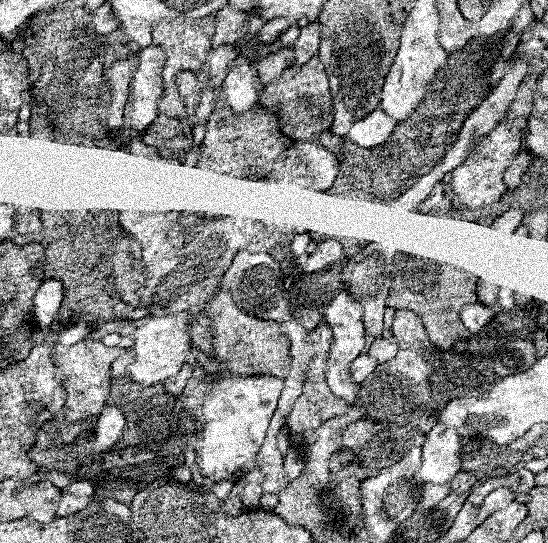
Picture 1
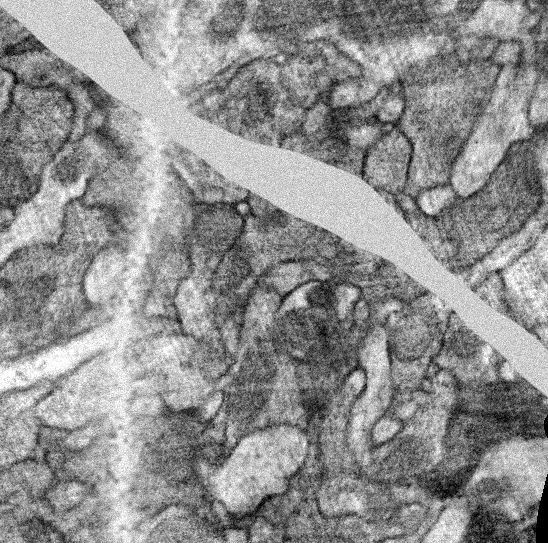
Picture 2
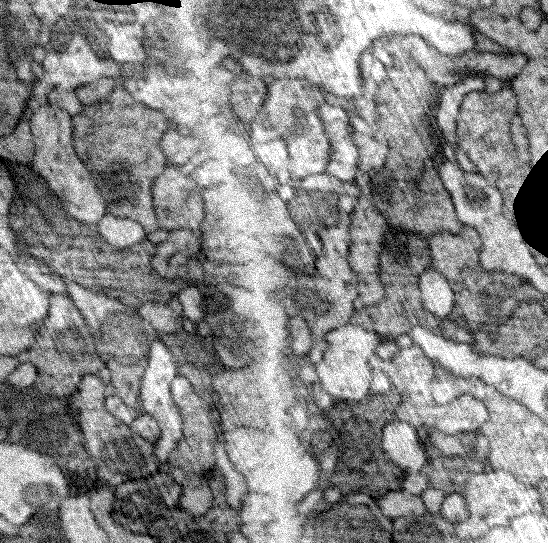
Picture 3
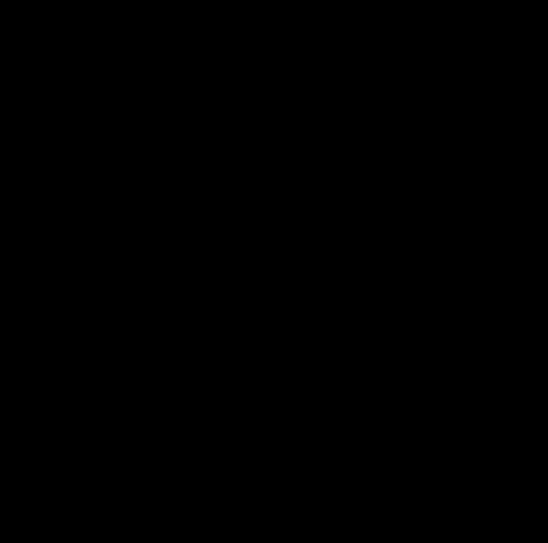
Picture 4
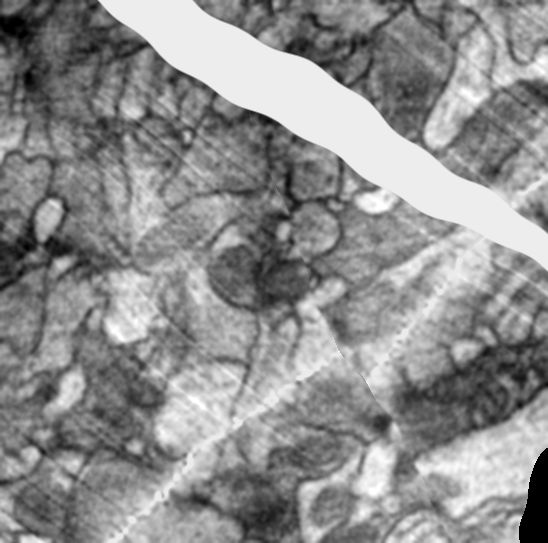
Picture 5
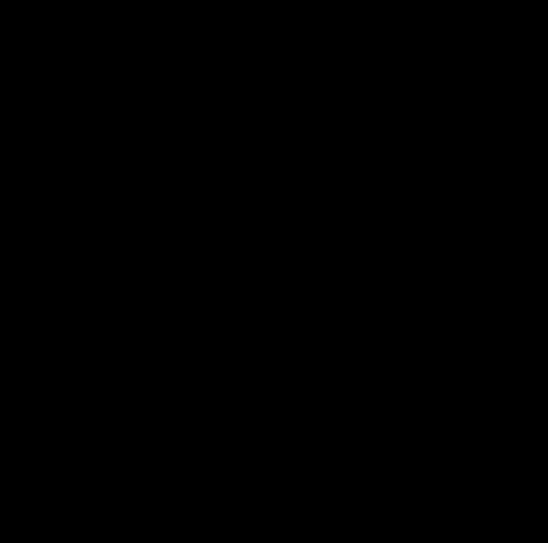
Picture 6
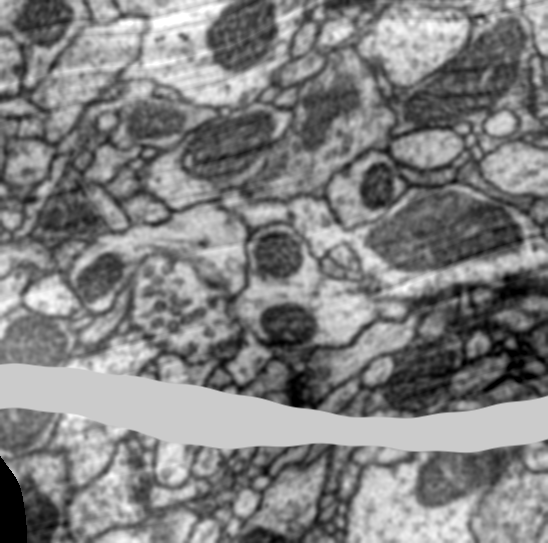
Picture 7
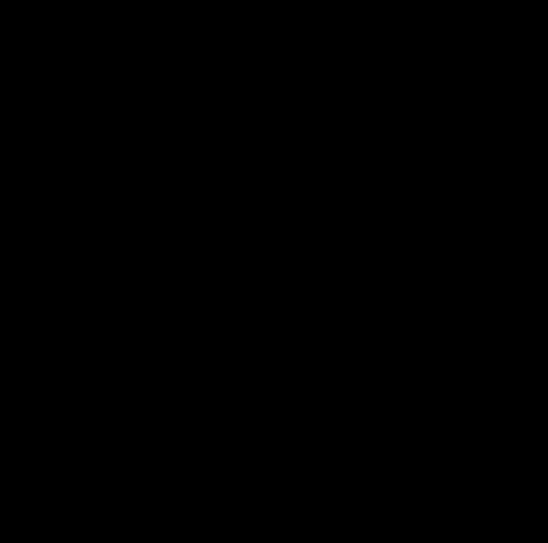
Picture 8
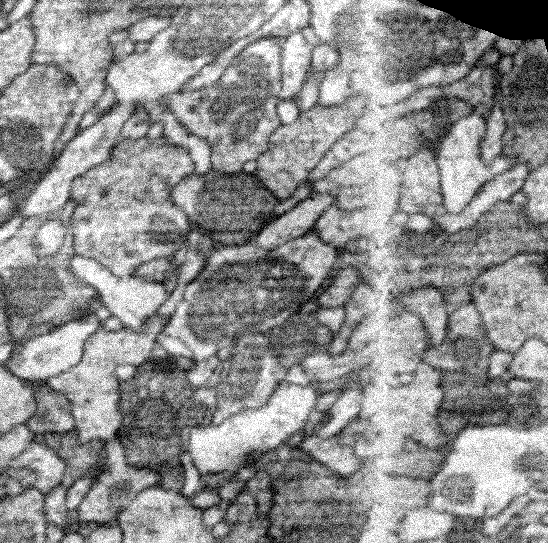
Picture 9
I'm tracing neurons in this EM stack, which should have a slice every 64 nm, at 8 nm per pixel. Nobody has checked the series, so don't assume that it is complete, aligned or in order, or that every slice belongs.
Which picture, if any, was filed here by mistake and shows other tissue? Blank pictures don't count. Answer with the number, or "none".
7

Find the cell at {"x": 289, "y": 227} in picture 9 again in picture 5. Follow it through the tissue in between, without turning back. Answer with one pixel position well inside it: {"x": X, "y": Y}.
{"x": 204, "y": 327}

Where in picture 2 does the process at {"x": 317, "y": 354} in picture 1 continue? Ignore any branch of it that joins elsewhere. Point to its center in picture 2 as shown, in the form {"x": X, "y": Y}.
{"x": 334, "y": 458}

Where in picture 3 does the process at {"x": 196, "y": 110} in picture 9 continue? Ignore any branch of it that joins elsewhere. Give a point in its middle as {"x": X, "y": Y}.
{"x": 290, "y": 113}

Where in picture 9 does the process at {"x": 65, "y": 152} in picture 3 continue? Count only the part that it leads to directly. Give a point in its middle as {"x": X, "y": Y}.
{"x": 462, "y": 174}

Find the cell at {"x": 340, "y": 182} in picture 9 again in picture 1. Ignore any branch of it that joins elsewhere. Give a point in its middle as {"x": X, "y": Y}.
{"x": 300, "y": 93}

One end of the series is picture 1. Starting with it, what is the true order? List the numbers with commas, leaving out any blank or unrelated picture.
1, 5, 3, 2, 9

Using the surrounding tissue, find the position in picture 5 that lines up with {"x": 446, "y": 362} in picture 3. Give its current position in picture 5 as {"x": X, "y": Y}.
{"x": 32, "y": 296}

